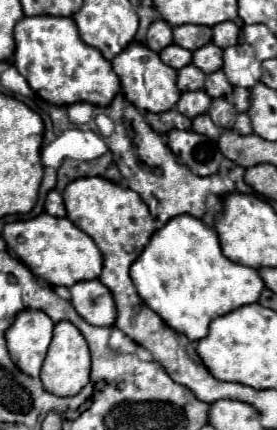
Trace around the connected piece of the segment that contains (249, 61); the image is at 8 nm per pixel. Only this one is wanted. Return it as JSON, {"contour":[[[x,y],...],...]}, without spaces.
{"contour":[[[239,43],[223,51],[223,71],[235,87],[251,89],[261,79],[261,63],[255,57],[253,47]]]}

